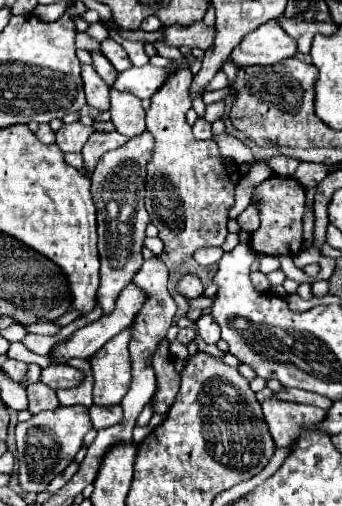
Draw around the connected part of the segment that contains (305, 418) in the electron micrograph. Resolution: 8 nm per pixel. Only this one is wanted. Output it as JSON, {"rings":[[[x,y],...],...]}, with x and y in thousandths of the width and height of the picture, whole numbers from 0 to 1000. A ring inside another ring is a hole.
{"rings":[[[816,787],[775,791],[763,806],[810,885],[839,885],[851,870],[868,866],[880,846],[915,846],[927,834],[950,826],[944,806],[868,798],[868,794],[833,794]]]}

